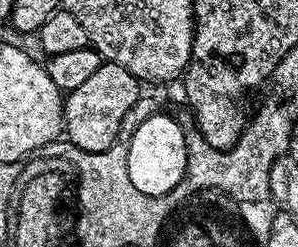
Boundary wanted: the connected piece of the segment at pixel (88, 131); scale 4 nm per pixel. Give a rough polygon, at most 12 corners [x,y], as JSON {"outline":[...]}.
{"outline":[[103,61],[65,95],[65,137],[104,152],[140,97],[128,68]]}

